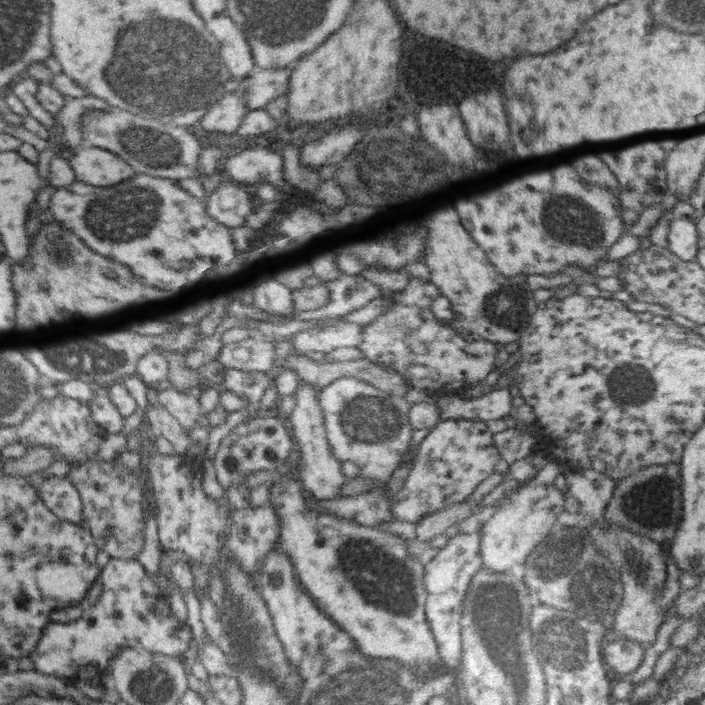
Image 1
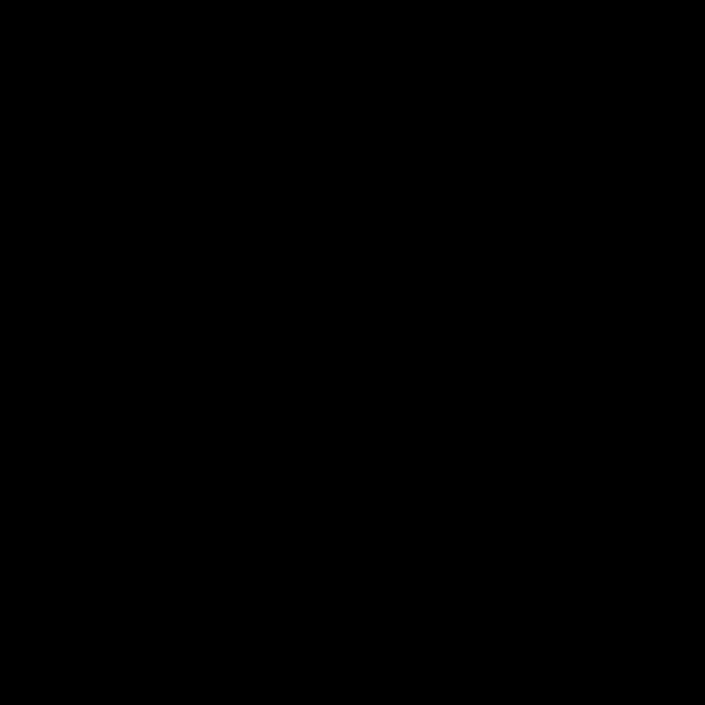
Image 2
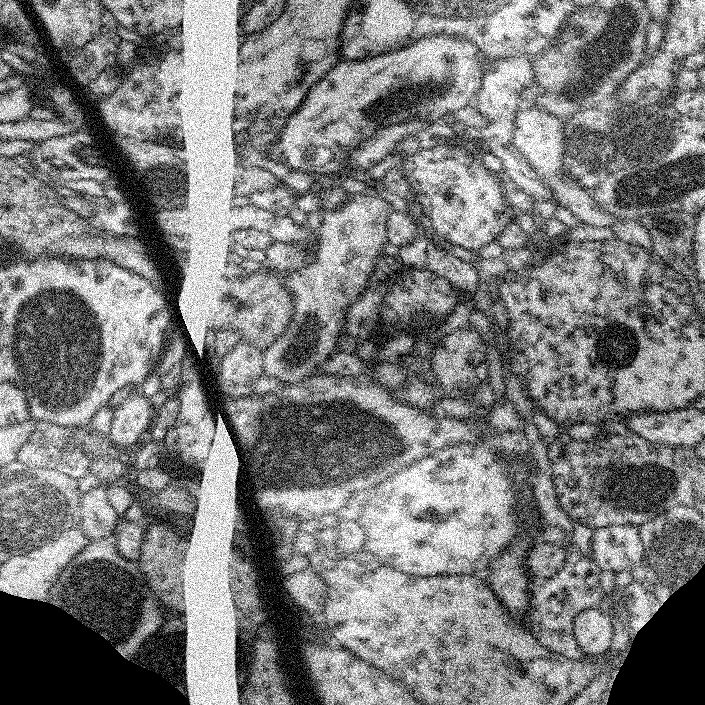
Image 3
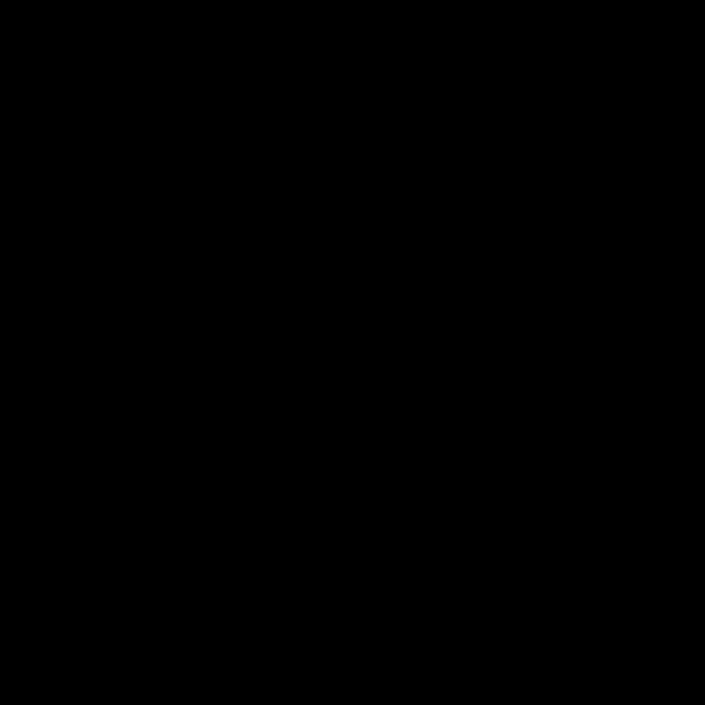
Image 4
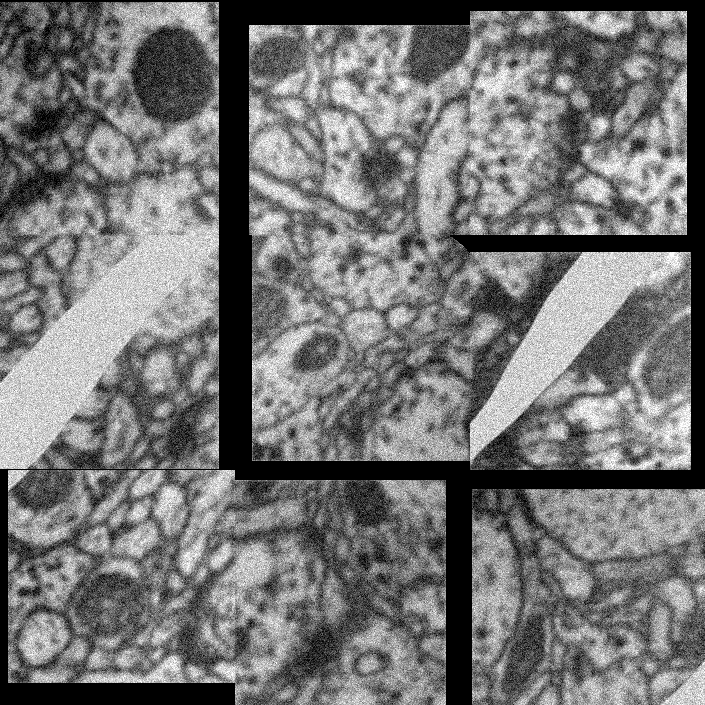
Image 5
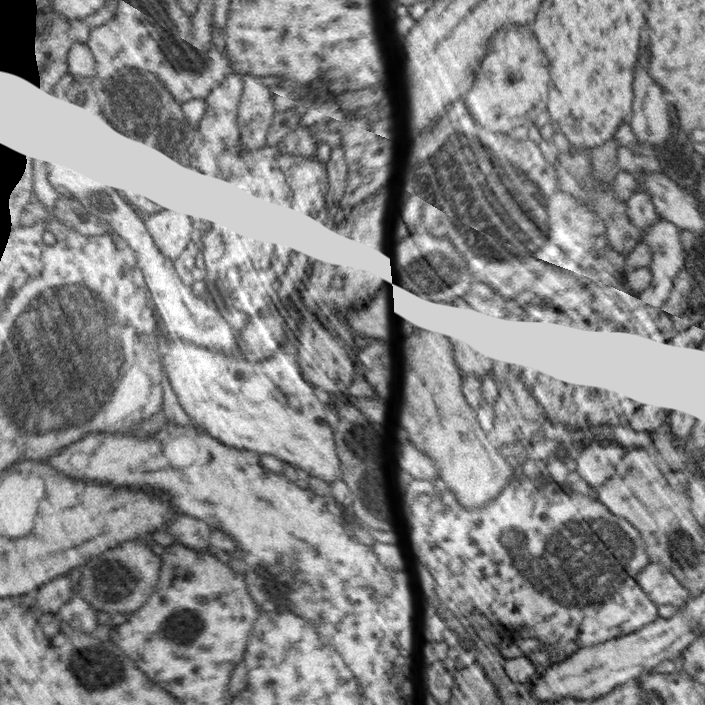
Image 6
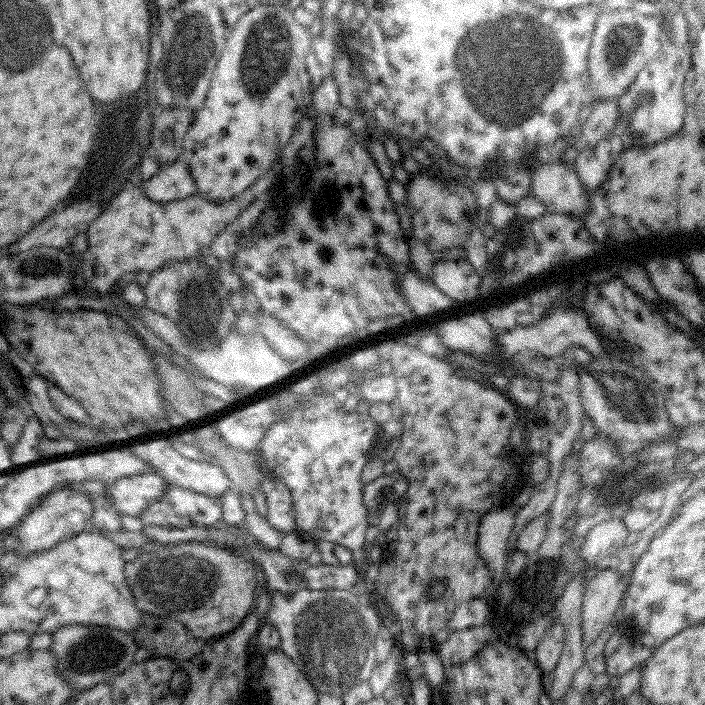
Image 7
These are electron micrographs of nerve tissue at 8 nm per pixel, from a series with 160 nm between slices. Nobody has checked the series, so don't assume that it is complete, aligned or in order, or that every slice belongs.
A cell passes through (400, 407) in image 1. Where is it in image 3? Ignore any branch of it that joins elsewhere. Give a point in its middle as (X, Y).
(352, 237)

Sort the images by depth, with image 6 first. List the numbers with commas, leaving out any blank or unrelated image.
6, 3, 1, 7, 5

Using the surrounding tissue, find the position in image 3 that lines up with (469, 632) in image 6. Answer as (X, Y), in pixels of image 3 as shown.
(42, 194)

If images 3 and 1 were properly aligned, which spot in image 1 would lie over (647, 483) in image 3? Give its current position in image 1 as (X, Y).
(693, 286)

